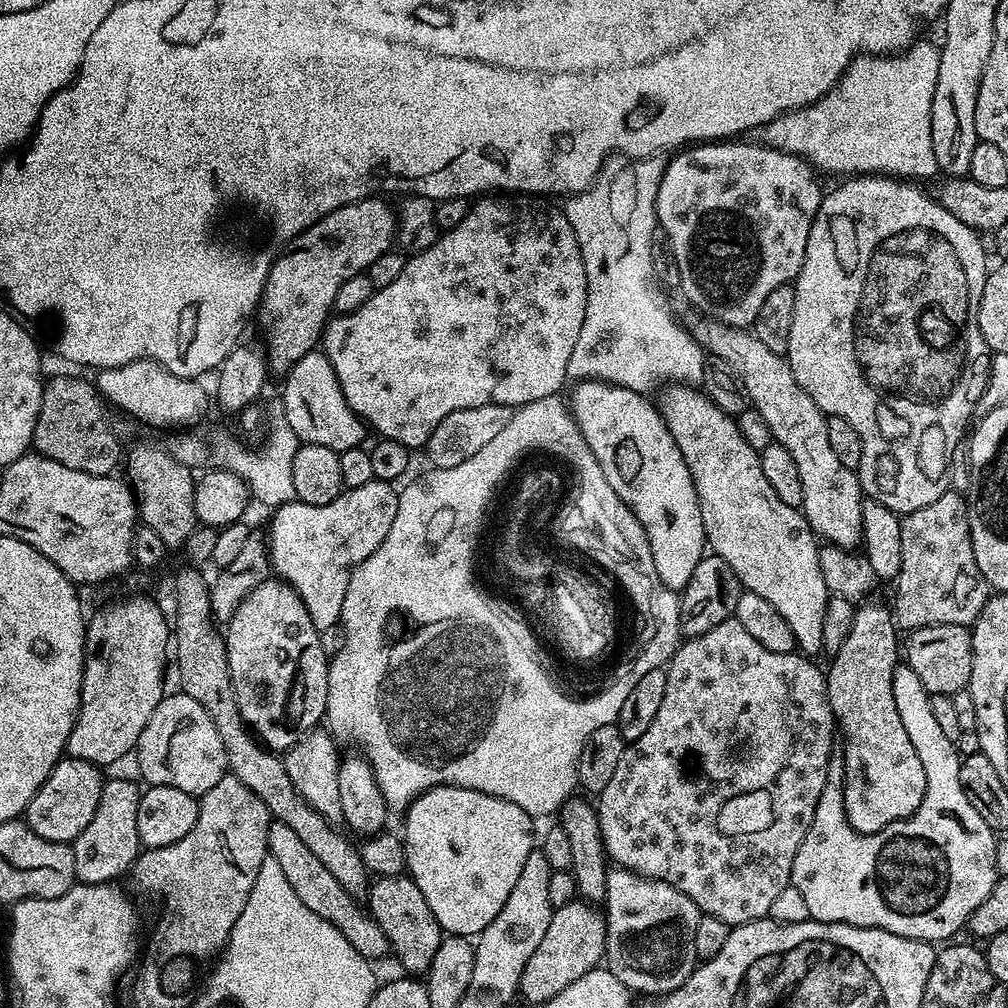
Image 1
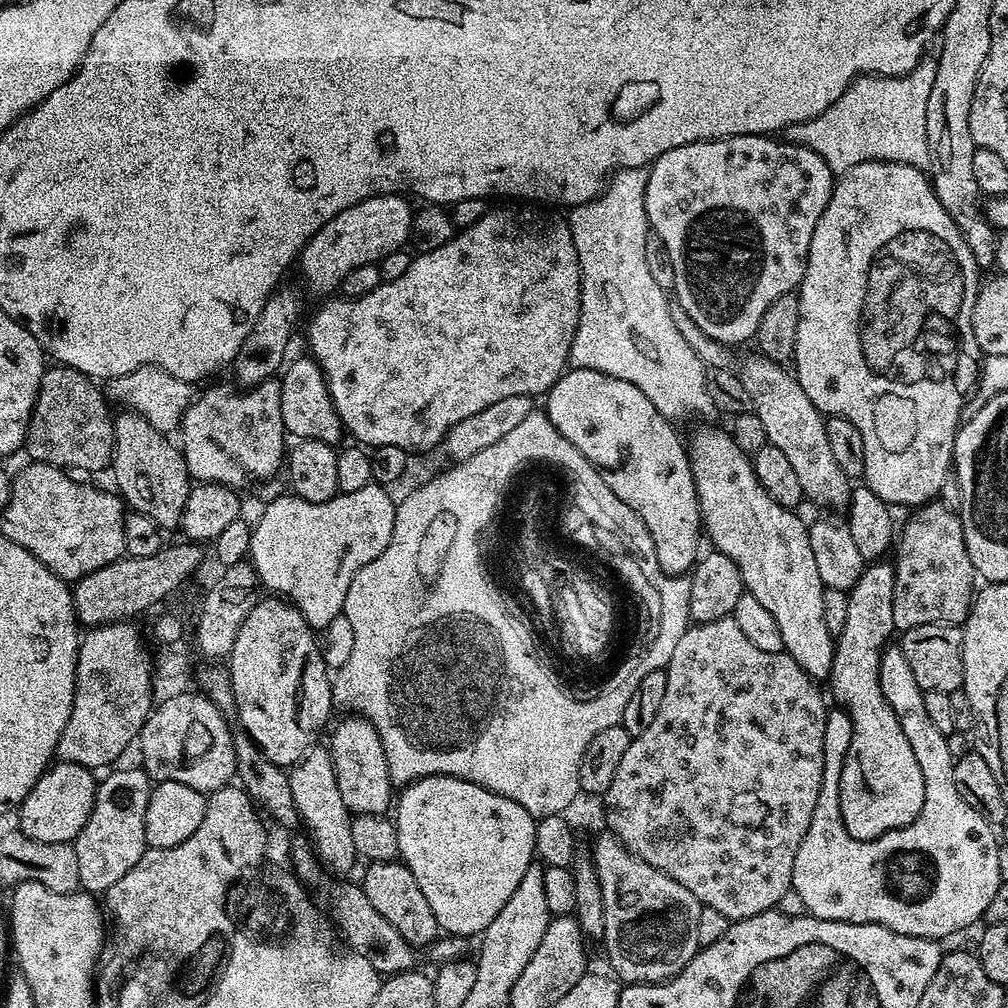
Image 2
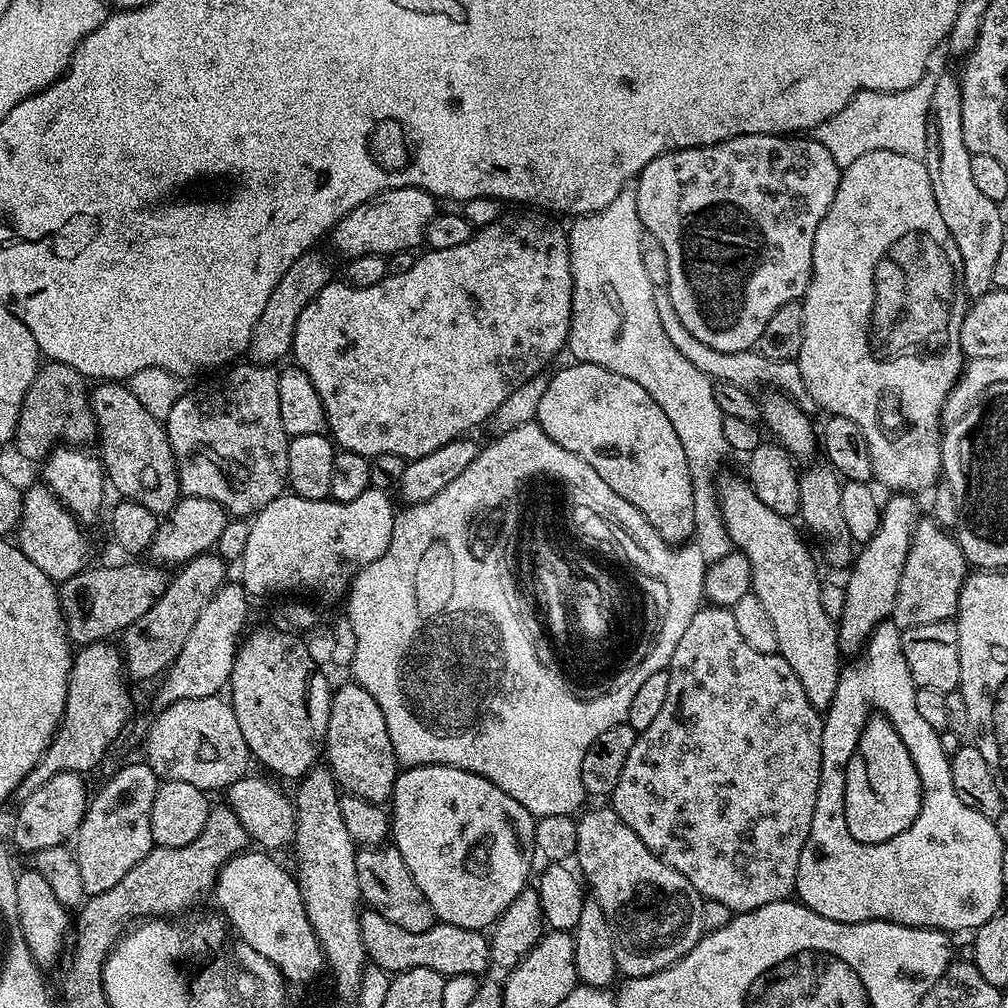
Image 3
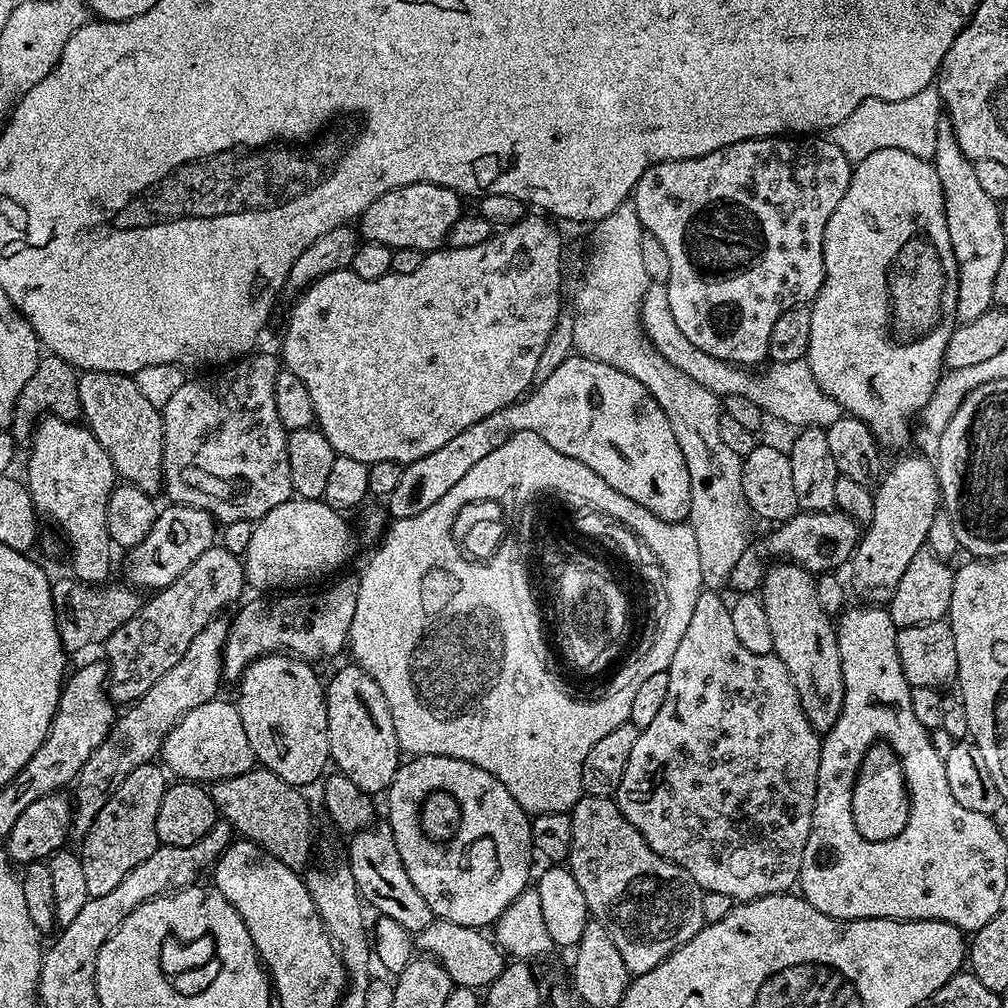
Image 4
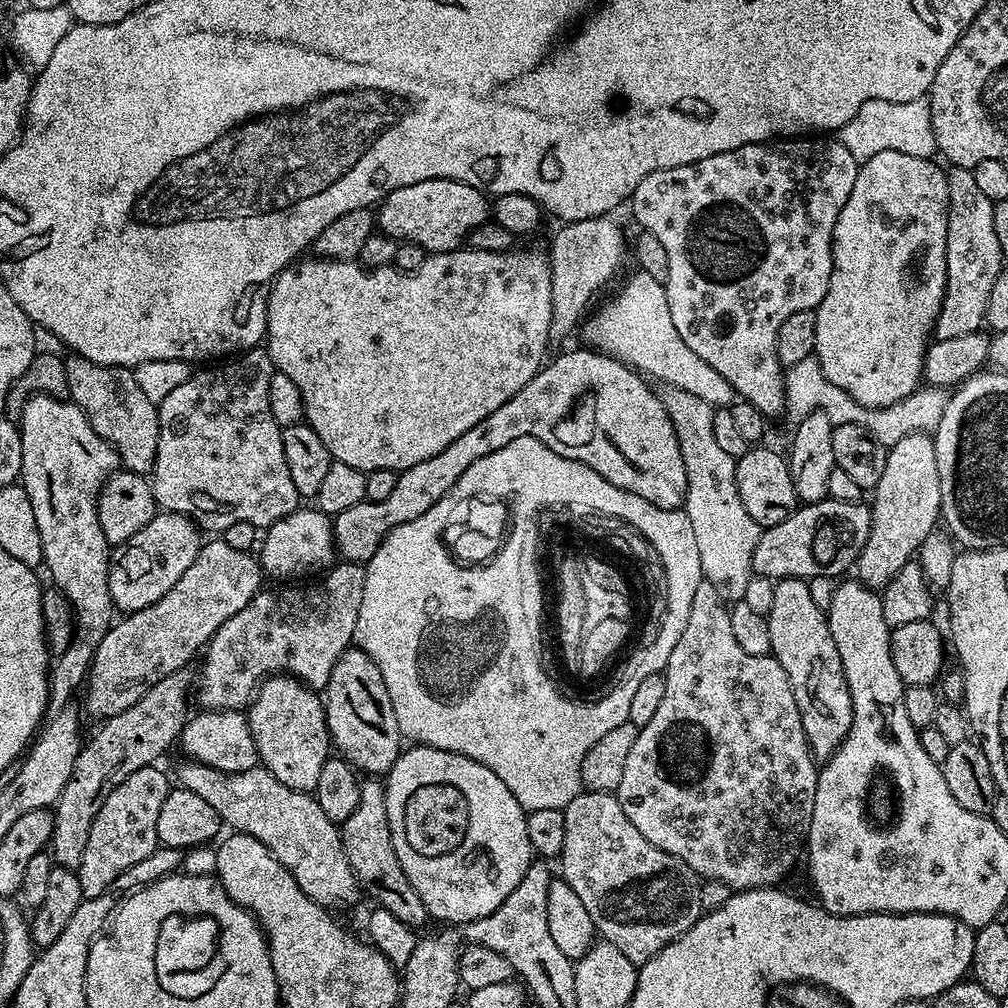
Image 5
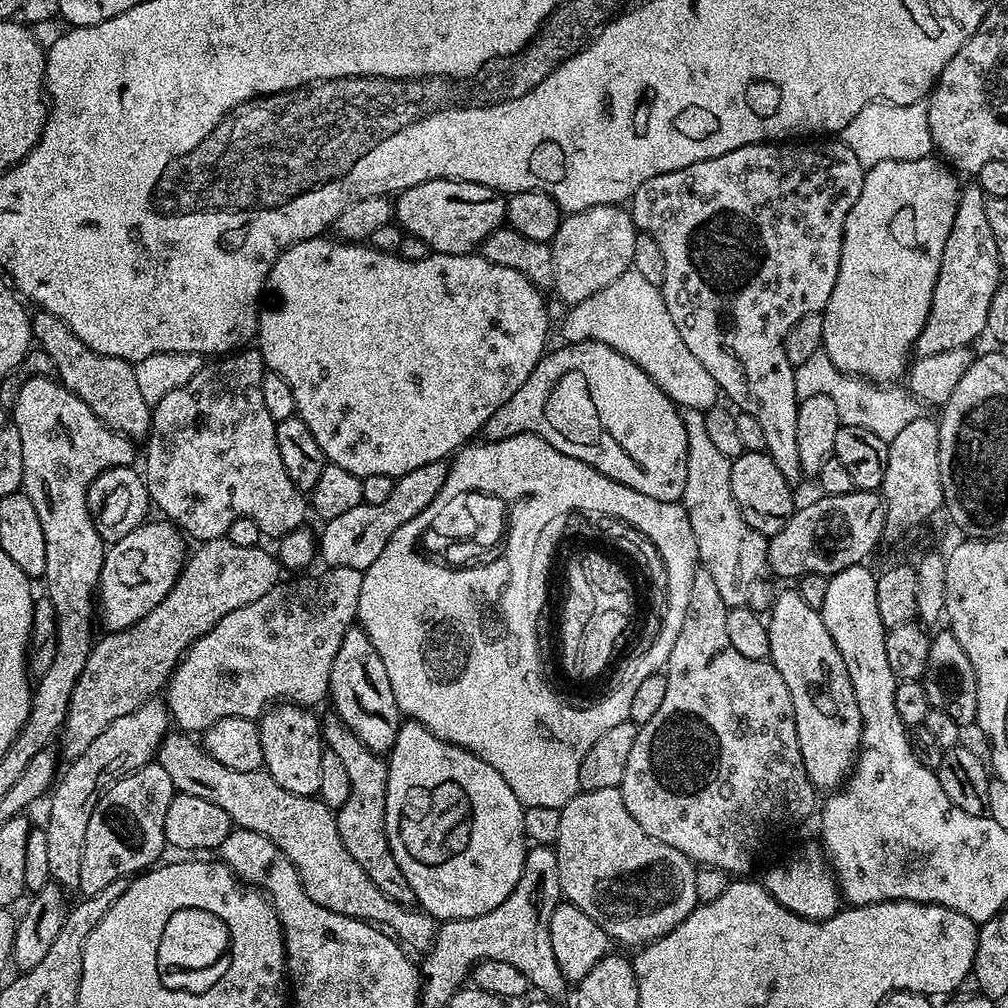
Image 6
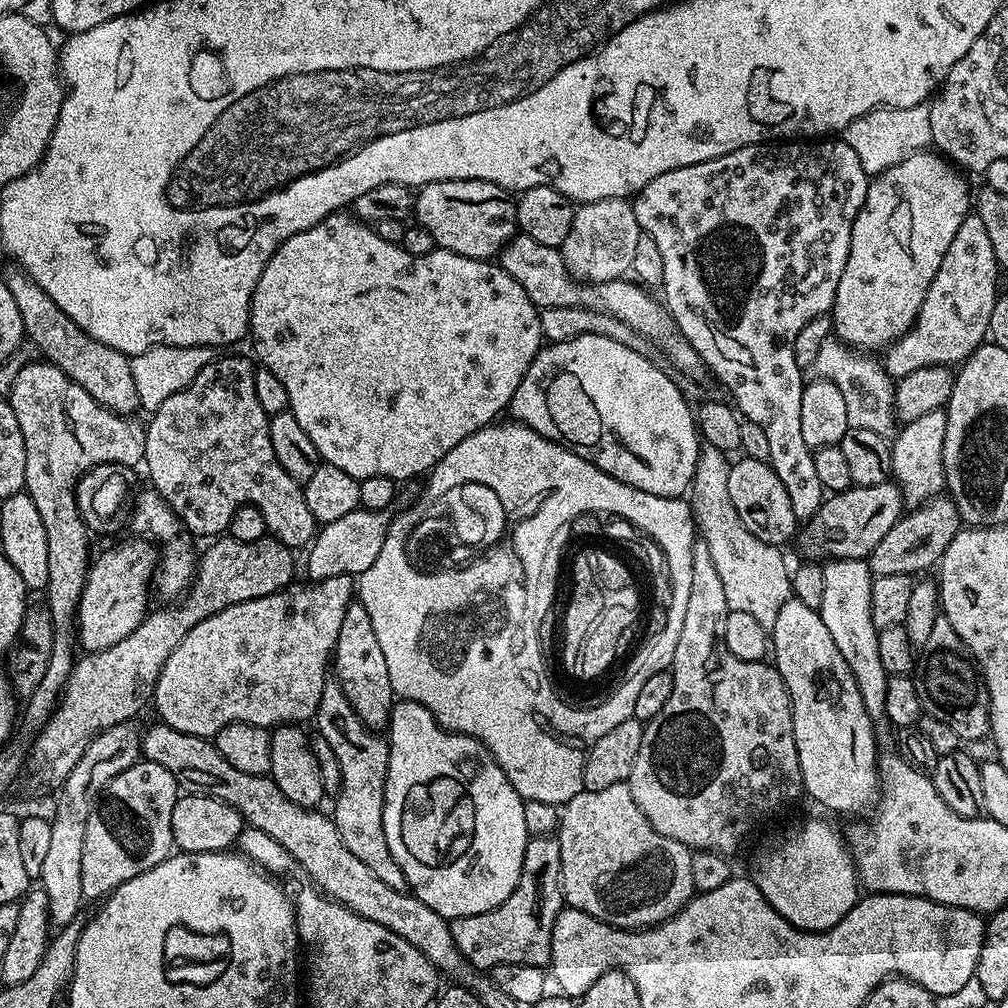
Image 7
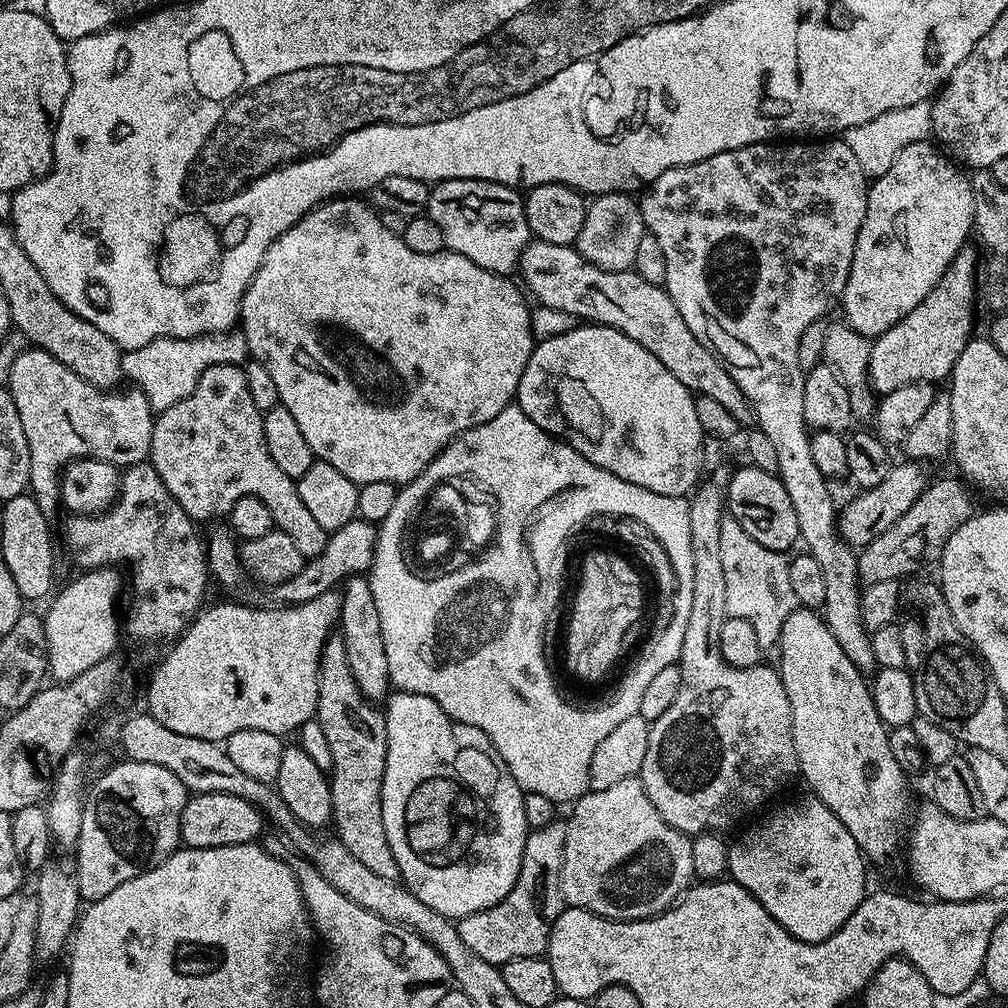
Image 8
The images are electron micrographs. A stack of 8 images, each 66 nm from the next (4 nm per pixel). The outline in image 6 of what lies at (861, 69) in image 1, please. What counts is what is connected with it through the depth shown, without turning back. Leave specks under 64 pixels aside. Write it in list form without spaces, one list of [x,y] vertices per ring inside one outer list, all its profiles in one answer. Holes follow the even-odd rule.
[[[878,100],[862,106],[845,126],[842,143],[854,150],[854,158],[865,170],[887,160],[926,160],[933,155],[934,145],[930,134],[928,105],[924,100],[913,104],[887,104]]]

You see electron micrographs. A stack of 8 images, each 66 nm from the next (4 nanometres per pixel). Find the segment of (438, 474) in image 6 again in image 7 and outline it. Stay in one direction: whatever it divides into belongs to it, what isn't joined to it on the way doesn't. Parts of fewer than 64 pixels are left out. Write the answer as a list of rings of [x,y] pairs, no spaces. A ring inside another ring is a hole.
[[[358,507],[350,514],[337,518],[335,522],[323,525],[317,531],[314,543],[308,556],[308,572],[313,581],[334,578],[335,576],[351,576],[358,578],[370,566],[374,566],[374,558],[382,550],[382,542],[386,542],[390,516],[388,512],[366,510]]]

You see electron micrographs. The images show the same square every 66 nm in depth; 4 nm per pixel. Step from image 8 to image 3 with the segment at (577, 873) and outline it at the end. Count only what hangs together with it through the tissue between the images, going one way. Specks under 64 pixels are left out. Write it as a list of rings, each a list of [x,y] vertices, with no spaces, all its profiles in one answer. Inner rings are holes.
[[[611,806],[590,808],[581,811],[576,820],[578,846],[574,864],[583,883],[590,889],[591,899],[602,906],[610,922],[610,934],[614,934],[616,967],[628,978],[649,976],[666,970],[671,964],[678,963],[686,954],[690,954],[700,937],[705,935],[706,929],[702,922],[705,899],[698,894],[698,890],[694,890],[694,886],[690,886],[690,881],[683,874],[674,870],[674,866],[666,866],[666,862],[659,860],[642,842],[642,838],[638,838],[638,834],[630,830],[630,826],[620,821]]]

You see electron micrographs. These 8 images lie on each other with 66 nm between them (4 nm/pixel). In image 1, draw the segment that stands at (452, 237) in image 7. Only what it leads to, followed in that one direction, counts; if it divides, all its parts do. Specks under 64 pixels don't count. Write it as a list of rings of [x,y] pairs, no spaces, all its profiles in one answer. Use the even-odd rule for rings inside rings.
[[[380,199],[359,200],[356,204],[347,204],[326,214],[326,218],[314,222],[314,226],[307,228],[285,247],[288,249],[281,256],[279,253],[273,259],[258,309],[259,315],[264,315],[272,327],[272,349],[269,347],[266,355],[273,373],[287,373],[288,369],[294,366],[294,362],[298,362],[298,358],[313,351],[321,343],[324,326],[336,307],[338,286],[342,286],[342,282],[350,282],[350,278],[367,273],[374,258],[393,247],[396,239],[396,213],[393,205],[390,206]]]

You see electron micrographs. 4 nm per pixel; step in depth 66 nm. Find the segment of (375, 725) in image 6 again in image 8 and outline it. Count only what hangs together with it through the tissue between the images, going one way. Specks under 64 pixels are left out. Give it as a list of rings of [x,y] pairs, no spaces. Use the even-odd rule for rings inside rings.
[[[367,575],[350,576],[343,581],[338,634],[344,640],[346,662],[350,664],[350,674],[358,684],[358,690],[370,701],[383,701],[390,692],[386,642],[382,638],[382,622],[378,622],[378,606],[374,606],[374,593],[370,590]]]

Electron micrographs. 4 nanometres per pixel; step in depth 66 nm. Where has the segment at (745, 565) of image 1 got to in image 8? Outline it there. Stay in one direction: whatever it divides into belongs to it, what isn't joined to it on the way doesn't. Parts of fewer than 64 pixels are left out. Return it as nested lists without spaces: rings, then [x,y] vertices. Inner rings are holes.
[[[795,607],[786,618],[786,622],[782,622],[782,634],[778,645],[778,653],[780,652],[780,664],[778,663],[778,671],[782,682],[786,686],[786,698],[790,698],[790,710],[792,711],[792,737],[794,738],[794,750],[796,757],[800,763],[799,775],[804,776],[806,783],[812,787],[811,795],[818,799],[836,815],[838,822],[842,822],[842,826],[846,826],[846,830],[850,830],[850,834],[854,834],[854,842],[858,842],[860,851],[864,853],[869,861],[872,860],[876,864],[884,864],[896,851],[902,848],[902,837],[905,835],[906,829],[910,824],[910,812],[908,816],[908,782],[909,777],[899,768],[898,762],[895,761],[893,751],[890,750],[890,742],[888,741],[889,729],[884,727],[882,718],[878,718],[878,710],[874,710],[874,702],[872,701],[872,689],[869,681],[866,679],[865,673],[854,666],[854,662],[850,662],[850,658],[846,658],[846,653],[842,651],[842,646],[838,646],[838,638],[834,638],[834,634],[830,634],[828,624],[824,620],[823,615],[819,611],[811,608]]]

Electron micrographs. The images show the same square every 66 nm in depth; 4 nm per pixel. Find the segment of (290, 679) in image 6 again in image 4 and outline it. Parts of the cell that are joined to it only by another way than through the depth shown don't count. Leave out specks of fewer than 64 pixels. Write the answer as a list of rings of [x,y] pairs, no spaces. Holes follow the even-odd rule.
[[[355,575],[345,580],[336,578],[321,592],[292,590],[287,594],[272,594],[269,600],[252,600],[239,605],[240,613],[231,617],[224,647],[225,681],[239,681],[240,677],[260,656],[283,652],[301,660],[317,662],[323,656],[336,656],[345,651],[354,609],[358,607],[359,579]]]

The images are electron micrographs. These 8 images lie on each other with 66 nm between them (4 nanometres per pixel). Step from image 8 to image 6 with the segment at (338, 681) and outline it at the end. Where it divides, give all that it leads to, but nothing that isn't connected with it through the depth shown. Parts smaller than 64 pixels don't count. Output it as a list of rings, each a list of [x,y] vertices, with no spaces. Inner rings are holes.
[[[329,714],[322,720],[322,739],[327,751],[338,754],[342,758],[342,766],[350,777],[350,798],[341,808],[335,809],[338,834],[342,838],[342,846],[350,850],[354,862],[361,864],[374,886],[382,890],[394,902],[409,906],[416,904],[414,890],[410,890],[410,882],[406,882],[406,874],[394,862],[394,854],[390,850],[390,842],[386,834],[386,786],[388,785],[388,765],[385,757],[372,752],[357,736],[340,721],[340,717]]]

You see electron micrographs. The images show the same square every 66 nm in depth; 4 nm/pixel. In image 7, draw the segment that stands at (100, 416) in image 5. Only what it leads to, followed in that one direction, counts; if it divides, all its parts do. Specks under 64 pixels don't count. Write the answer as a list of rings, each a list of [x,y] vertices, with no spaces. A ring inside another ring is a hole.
[[[13,270],[7,273],[6,279],[10,294],[14,294],[18,314],[22,314],[25,337],[38,346],[41,357],[47,363],[58,366],[66,378],[82,386],[82,390],[86,390],[94,402],[106,406],[106,410],[121,414],[135,413],[140,408],[140,399],[134,387],[134,374],[130,374],[131,359],[104,342],[98,342],[98,338],[90,338],[90,334],[86,334],[86,330],[82,330],[82,326],[78,326],[78,322],[62,311],[54,298],[50,298],[50,294],[46,294],[38,282],[31,280],[24,272]]]

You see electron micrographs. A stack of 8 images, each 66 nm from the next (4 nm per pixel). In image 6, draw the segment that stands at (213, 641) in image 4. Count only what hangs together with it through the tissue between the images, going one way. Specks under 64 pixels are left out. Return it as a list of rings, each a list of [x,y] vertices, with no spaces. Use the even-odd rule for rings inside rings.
[[[163,699],[147,700],[138,710],[114,718],[90,746],[67,765],[68,769],[55,781],[51,789],[52,801],[48,804],[48,824],[43,825],[46,834],[46,851],[50,862],[52,880],[65,890],[79,889],[82,870],[82,849],[86,846],[86,826],[94,806],[98,806],[100,795],[123,776],[153,763],[160,744],[170,731],[168,705]]]

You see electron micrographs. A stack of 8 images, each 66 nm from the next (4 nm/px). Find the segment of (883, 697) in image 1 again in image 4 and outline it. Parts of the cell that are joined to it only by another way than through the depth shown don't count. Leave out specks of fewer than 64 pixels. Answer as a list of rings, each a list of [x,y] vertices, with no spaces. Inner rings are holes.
[[[904,456],[892,469],[883,473],[882,479],[879,481],[878,487],[874,492],[874,514],[872,521],[863,529],[860,541],[856,543],[856,551],[852,553],[850,561],[850,569],[852,568],[852,584],[850,580],[850,592],[853,597],[856,596],[857,601],[863,602],[868,606],[884,606],[894,598],[894,590],[898,590],[898,582],[902,582],[902,574],[906,574],[906,566],[910,566],[910,562],[914,562],[914,558],[927,545],[928,535],[930,534],[930,522],[934,522],[934,514],[941,511],[942,508],[942,493],[940,490],[940,478],[936,474],[936,465],[931,459],[928,460],[924,456]],[[877,742],[869,748],[856,771],[856,781],[852,791],[852,813],[854,826],[862,838],[882,842],[894,838],[908,821],[908,783],[904,780],[904,767],[894,749],[886,742]]]

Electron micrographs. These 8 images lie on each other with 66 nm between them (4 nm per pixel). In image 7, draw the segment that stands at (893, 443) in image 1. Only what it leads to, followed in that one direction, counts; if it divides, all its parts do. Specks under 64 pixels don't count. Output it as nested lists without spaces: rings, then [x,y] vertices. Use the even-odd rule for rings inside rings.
[[[925,150],[890,166],[890,170],[881,172],[869,183],[866,202],[862,210],[858,210],[858,218],[854,218],[846,270],[842,270],[838,294],[834,294],[832,303],[830,315],[836,339],[856,350],[884,350],[912,329],[926,290],[930,282],[934,282],[934,274],[938,274],[938,266],[942,266],[942,258],[946,258],[954,234],[958,234],[958,226],[962,226],[970,214],[968,184],[959,174],[943,155]]]

